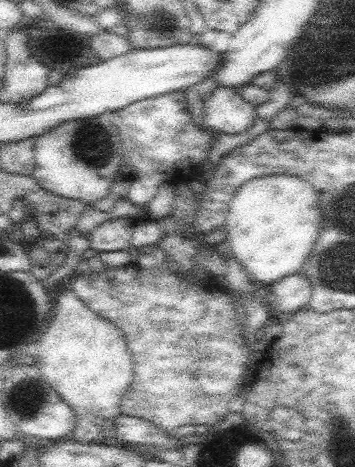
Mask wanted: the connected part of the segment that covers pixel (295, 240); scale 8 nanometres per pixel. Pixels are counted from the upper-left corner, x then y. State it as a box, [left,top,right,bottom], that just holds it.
[227,175,323,291]

